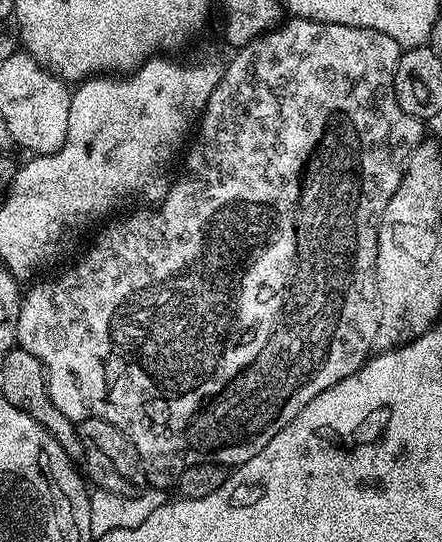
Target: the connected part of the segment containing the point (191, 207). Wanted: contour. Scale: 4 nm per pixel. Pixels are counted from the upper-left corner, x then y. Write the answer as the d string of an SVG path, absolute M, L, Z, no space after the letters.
M295 17L281 22L279 27L273 27L265 35L260 35L254 41L250 41L244 47L239 48L233 54L236 56L229 61L228 67L226 63L223 68L218 85L214 89L214 93L210 93L210 101L205 105L204 113L198 120L198 130L195 132L195 135L197 133L196 144L193 147L191 144L187 148L186 154L183 156L183 159L185 158L184 168L181 169L180 176L177 179L175 176L174 182L169 186L168 196L151 209L144 209L148 211L140 211L137 215L128 215L125 219L113 218L108 221L113 221L113 223L105 222L99 228L101 231L96 235L96 244L65 275L60 275L57 279L48 279L45 283L33 282L31 284L33 287L29 291L27 288L23 292L20 300L16 342L22 349L26 349L26 353L34 353L34 357L38 357L38 361L42 361L44 373L48 376L50 401L54 401L54 405L58 405L58 409L62 409L62 413L66 413L66 417L70 417L73 421L101 419L114 424L131 443L135 444L140 459L144 462L144 474L147 482L153 488L168 489L171 483L173 486L179 480L181 473L190 465L198 465L199 463L239 465L250 461L250 457L258 454L266 445L266 441L270 441L270 437L274 437L274 433L278 433L278 429L282 429L290 421L294 421L294 417L298 417L298 413L302 409L302 405L306 405L306 401L314 401L314 397L318 397L318 393L338 385L338 381L342 381L354 372L359 371L373 354L378 337L378 321L380 320L380 298L376 295L376 258L378 257L380 218L386 209L386 205L390 205L390 197L394 197L394 193L402 181L404 160L426 138L425 124L414 118L410 113L406 113L402 109L402 105L398 105L396 100L394 77L401 54L402 49L398 45L398 41L394 41L394 37L386 37L386 33L378 33L378 29L334 25L333 23L323 23L313 19L297 19Z

